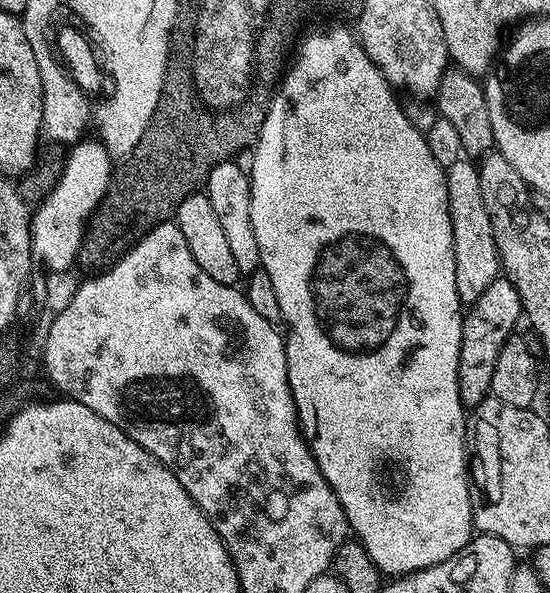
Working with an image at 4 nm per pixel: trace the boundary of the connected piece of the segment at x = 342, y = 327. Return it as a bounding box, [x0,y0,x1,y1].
[249,30,475,577]

